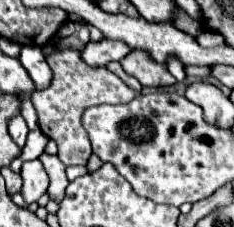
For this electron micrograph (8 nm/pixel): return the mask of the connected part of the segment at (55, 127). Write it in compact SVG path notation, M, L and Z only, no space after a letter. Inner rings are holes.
M65 47L53 51L47 61L53 69L53 81L45 91L33 91L31 101L37 109L39 117L39 129L57 143L59 147L59 159L65 165L87 165L91 157L91 141L87 139L87 131L83 129L81 117L87 107L99 105L99 103L129 103L139 93L127 87L115 73L111 73L107 67L91 67L83 63L83 57L79 55L81 49Z

